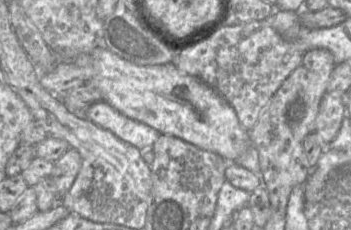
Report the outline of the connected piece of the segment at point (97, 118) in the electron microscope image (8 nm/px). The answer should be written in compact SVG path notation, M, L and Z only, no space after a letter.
M101 101L92 106L90 106L84 113L74 113L82 114L86 119L98 125L99 127L106 129L113 133L116 137L122 141L131 144L138 150L143 150L150 148L156 142L160 133L153 129L152 127L141 123L139 121L133 120L121 114L119 111L114 109L108 103Z

